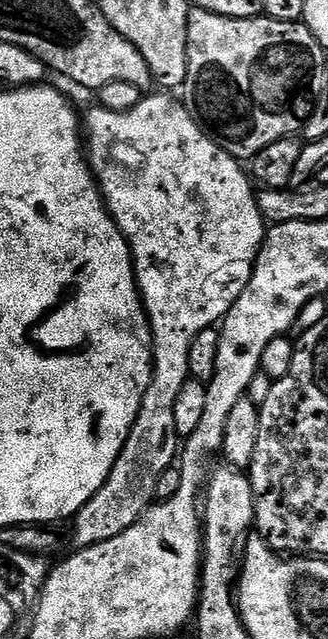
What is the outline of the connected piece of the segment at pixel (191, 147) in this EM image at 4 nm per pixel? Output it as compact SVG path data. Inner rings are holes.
M148 94L136 107L129 109L125 113L113 113L109 109L95 105L92 106L92 111L88 115L84 114L81 119L81 127L85 132L85 154L88 163L91 164L91 171L95 175L95 182L99 184L99 191L103 194L103 202L106 203L108 211L115 218L115 223L121 229L121 233L127 238L127 244L131 246L131 258L135 260L135 280L139 283L143 308L146 309L147 320L151 323L151 337L155 352L155 372L151 374L149 389L145 393L145 401L141 401L141 413L129 433L129 437L125 441L125 445L121 449L121 453L117 457L105 485L75 514L73 526L75 526L74 546L76 548L92 547L94 543L109 541L109 537L117 537L117 533L125 533L125 529L129 529L129 525L137 522L144 511L151 506L155 499L155 486L161 477L161 473L165 473L165 469L173 466L181 451L181 436L176 433L173 423L173 405L177 402L177 393L181 393L181 385L185 385L185 381L189 377L189 348L192 347L193 341L197 341L197 333L215 327L226 317L231 306L241 297L241 293L249 285L259 252L263 249L265 220L263 214L259 212L257 191L249 178L248 172L245 170L244 164L230 155L228 151L216 145L199 128L195 116L187 110L186 106L178 98L175 98L176 100L170 99L167 96L170 94L159 94L163 95Z

